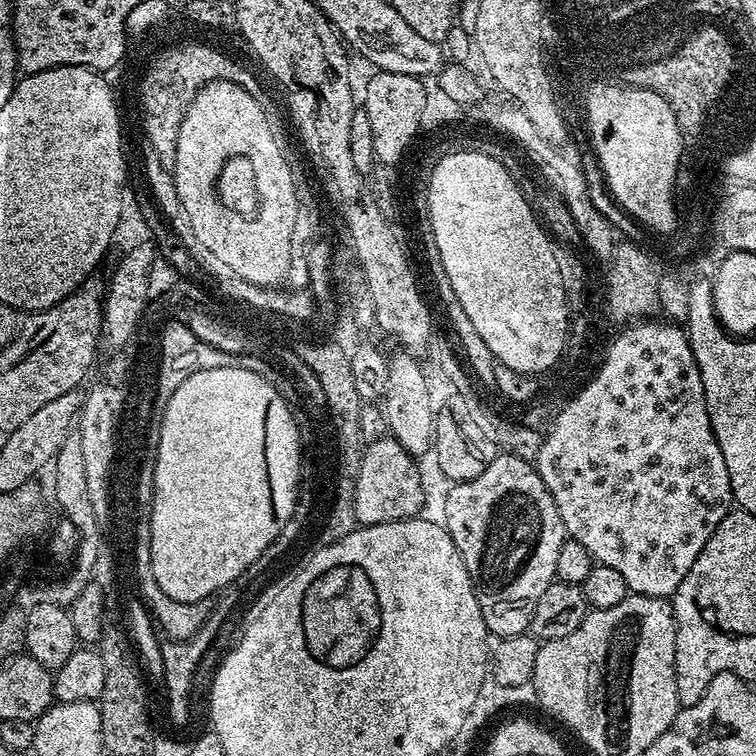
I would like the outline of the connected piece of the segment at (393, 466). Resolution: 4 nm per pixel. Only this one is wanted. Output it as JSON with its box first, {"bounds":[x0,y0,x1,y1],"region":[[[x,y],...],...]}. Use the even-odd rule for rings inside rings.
{"bounds":[351,438,424,525],"region":[[[385,438],[371,441],[363,449],[360,457],[360,469],[356,475],[355,487],[351,489],[354,494],[354,514],[357,525],[385,524],[399,520],[411,520],[419,517],[424,508],[424,484],[420,481],[420,468],[417,457],[411,456],[396,440]]]}

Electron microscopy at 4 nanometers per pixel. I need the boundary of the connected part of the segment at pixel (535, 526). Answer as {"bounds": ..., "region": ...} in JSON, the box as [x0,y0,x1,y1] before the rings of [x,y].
{"bounds":[442,454,566,638],"region":[[[497,454],[478,478],[453,483],[449,488],[452,489],[444,500],[442,523],[450,538],[454,538],[458,554],[462,554],[489,633],[496,638],[525,635],[534,606],[538,606],[538,598],[542,598],[546,586],[556,580],[558,550],[566,539],[564,523],[558,514],[558,506],[554,506],[554,498],[550,498],[550,490],[546,490],[529,461],[507,454]]]}

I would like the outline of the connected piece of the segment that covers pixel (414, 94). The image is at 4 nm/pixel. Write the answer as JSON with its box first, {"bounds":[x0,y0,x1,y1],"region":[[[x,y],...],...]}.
{"bounds":[362,70,428,165],"region":[[[379,70],[371,73],[364,88],[362,107],[370,118],[370,130],[374,130],[374,154],[381,165],[389,164],[395,157],[402,156],[411,147],[414,133],[421,131],[420,119],[428,104],[425,81],[410,74],[390,74]]]}

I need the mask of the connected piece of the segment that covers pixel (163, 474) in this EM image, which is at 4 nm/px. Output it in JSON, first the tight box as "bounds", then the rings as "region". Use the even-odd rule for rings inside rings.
{"bounds":[150,368,297,603],"region":[[[219,368],[218,370],[202,370],[198,374],[190,374],[169,400],[161,420],[160,441],[157,446],[156,465],[154,466],[152,517],[150,518],[150,566],[158,586],[178,602],[197,603],[215,597],[228,583],[234,582],[239,575],[259,558],[266,550],[280,528],[294,514],[297,497],[296,452],[292,447],[290,422],[288,416],[282,414],[282,403],[277,399],[281,389],[266,378],[258,378],[250,370],[237,368]]]}

